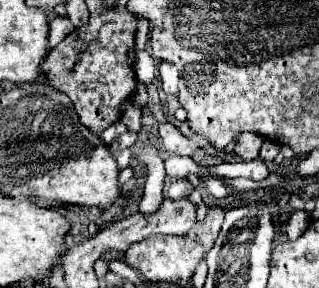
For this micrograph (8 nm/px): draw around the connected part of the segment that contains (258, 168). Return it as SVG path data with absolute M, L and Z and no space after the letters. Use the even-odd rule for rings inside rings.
M253 159L253 161L239 161L239 163L221 163L215 167L215 175L249 177L255 181L263 181L263 179L267 179L269 169L261 159Z

